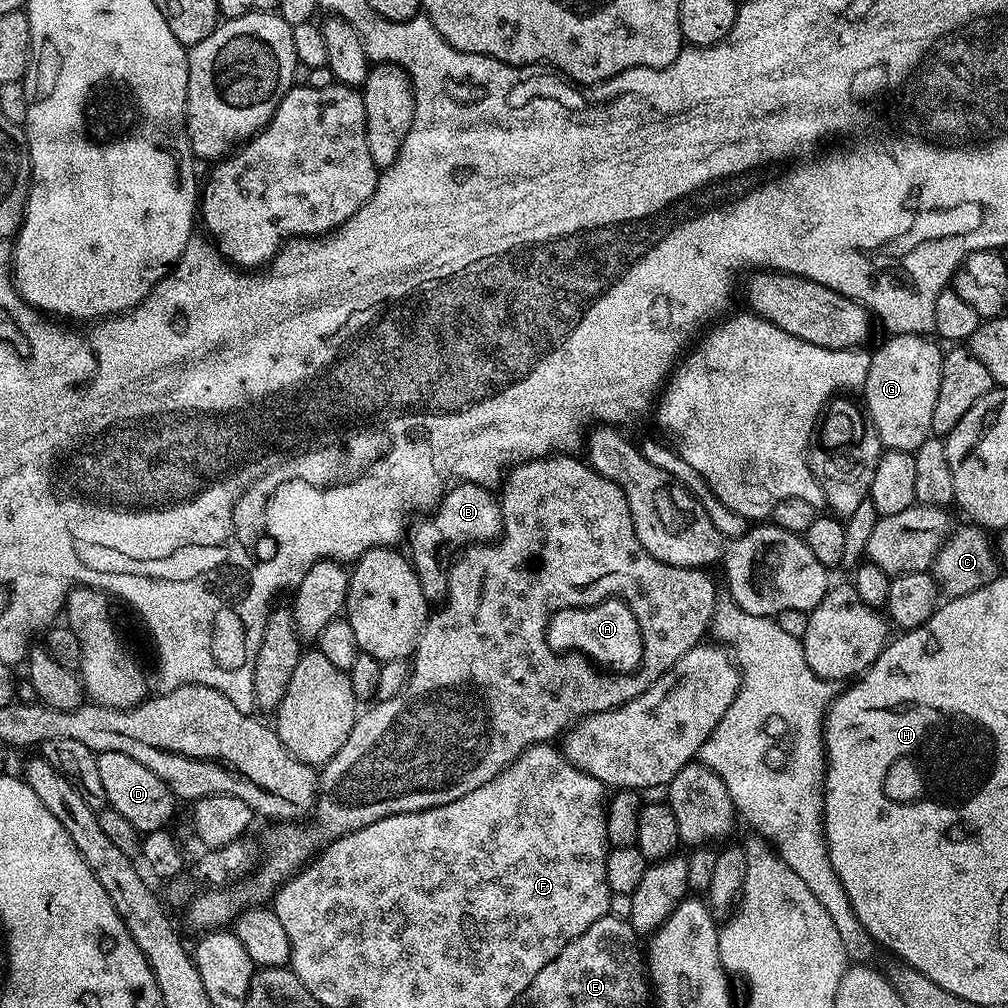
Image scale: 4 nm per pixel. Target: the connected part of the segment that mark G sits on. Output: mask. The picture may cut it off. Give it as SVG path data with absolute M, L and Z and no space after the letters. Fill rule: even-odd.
M892 334L887 338L889 340L880 349L872 352L870 370L862 389L862 404L881 445L887 451L902 450L915 454L918 446L933 435L934 402L938 402L944 352L939 348L941 345L927 335Z

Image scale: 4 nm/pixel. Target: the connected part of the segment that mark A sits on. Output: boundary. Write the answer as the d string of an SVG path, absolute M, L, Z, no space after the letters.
M615 598L583 608L562 607L551 613L545 630L547 644L559 652L579 652L611 672L633 672L644 657L640 624L624 601Z

